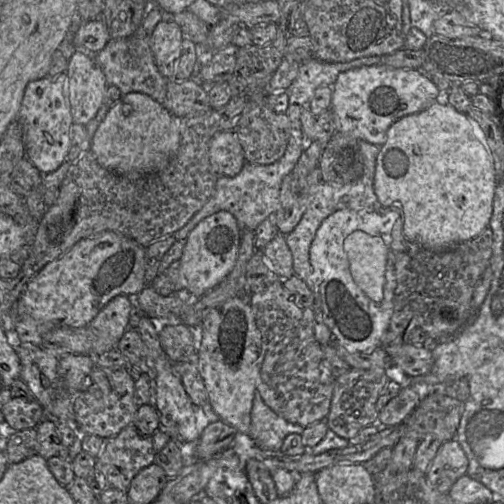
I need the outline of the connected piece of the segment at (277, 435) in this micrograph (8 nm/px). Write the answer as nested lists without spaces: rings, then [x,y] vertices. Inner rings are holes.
[[[256,390],[250,414],[249,436],[262,450],[279,451],[284,438],[291,433],[300,434],[304,427],[292,424],[269,408]]]

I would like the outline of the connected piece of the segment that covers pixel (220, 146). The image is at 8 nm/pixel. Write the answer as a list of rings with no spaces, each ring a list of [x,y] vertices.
[[[233,131],[217,133],[209,146],[209,160],[217,176],[234,177],[246,163],[243,148]]]

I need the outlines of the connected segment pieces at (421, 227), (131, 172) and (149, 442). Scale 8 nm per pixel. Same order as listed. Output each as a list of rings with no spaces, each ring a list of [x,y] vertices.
[[[435,101],[419,112],[403,116],[387,130],[386,141],[376,158],[374,192],[381,205],[399,211],[403,234],[409,241],[433,252],[443,252],[475,238],[488,227],[497,176],[492,156],[476,137],[480,129],[465,113]]]
[[[130,92],[111,106],[98,126],[89,150],[102,167],[135,180],[165,169],[179,145],[179,118],[147,94]]]
[[[129,424],[117,435],[105,439],[95,466],[104,474],[108,487],[127,492],[132,479],[138,472],[154,463],[155,454],[152,436],[143,435],[134,424]]]

